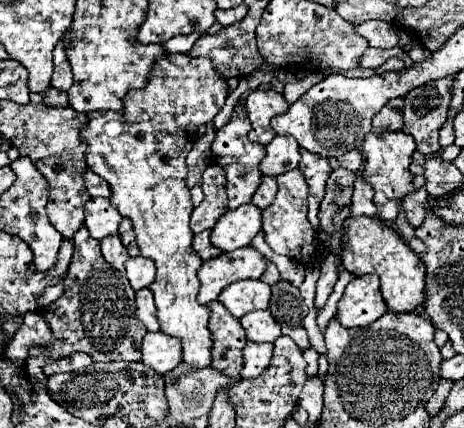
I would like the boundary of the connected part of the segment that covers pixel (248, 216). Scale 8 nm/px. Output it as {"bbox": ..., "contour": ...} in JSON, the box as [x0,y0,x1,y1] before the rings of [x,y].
{"bbox":[210,204,262,252],"contour":[[[254,204],[228,210],[212,228],[210,242],[222,252],[244,248],[260,232],[260,218],[262,218],[262,210],[256,208]]]}

